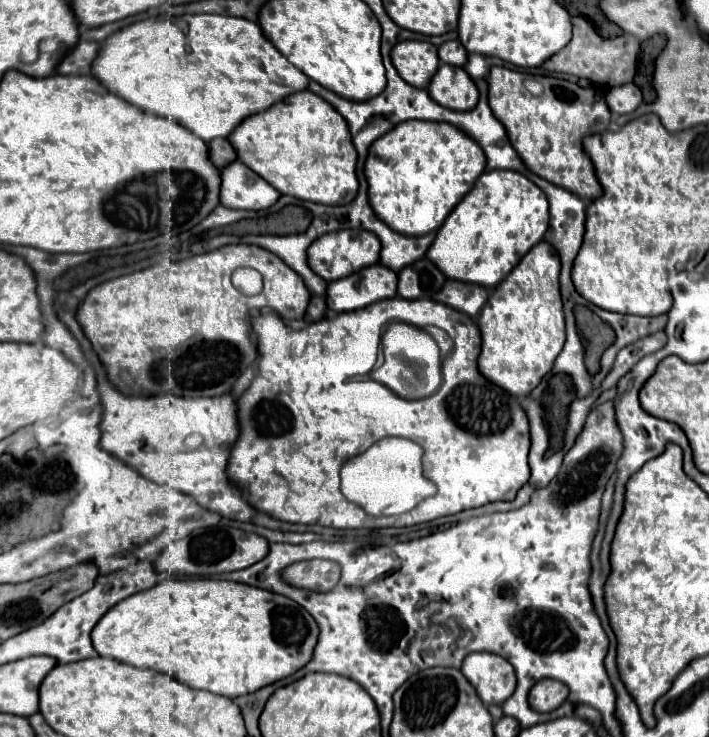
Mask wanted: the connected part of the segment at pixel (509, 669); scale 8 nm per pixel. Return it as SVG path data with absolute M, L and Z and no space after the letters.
M491 652L469 654L461 664L461 672L487 706L503 704L515 692L513 666Z

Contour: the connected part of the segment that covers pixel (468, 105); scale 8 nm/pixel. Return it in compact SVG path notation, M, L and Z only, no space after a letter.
M449 64L439 66L435 78L431 78L427 92L437 104L461 112L473 110L479 98L477 86L469 78L469 74L465 74L463 68L453 68Z

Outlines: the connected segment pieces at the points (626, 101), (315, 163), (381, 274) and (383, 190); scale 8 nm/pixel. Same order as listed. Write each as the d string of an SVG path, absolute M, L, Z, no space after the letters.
M635 84L617 86L607 92L605 100L613 114L629 114L641 104L641 90Z
M309 90L295 92L263 112L257 112L245 118L227 140L235 146L237 160L249 166L255 174L259 174L265 182L269 182L279 194L287 194L299 200L309 200L317 204L349 204L359 188L355 176L357 152L351 142L351 134L343 116L323 98L315 96Z
M381 264L367 266L327 284L327 308L341 314L365 308L397 294L397 274Z
M407 120L371 144L363 174L369 184L369 204L379 220L403 236L423 236L443 224L483 170L483 150L459 128L445 122Z

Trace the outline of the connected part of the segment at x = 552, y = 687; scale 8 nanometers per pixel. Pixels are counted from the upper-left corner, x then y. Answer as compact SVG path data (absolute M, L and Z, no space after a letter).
M539 680L529 692L529 706L535 712L551 712L567 700L569 688L557 680Z

